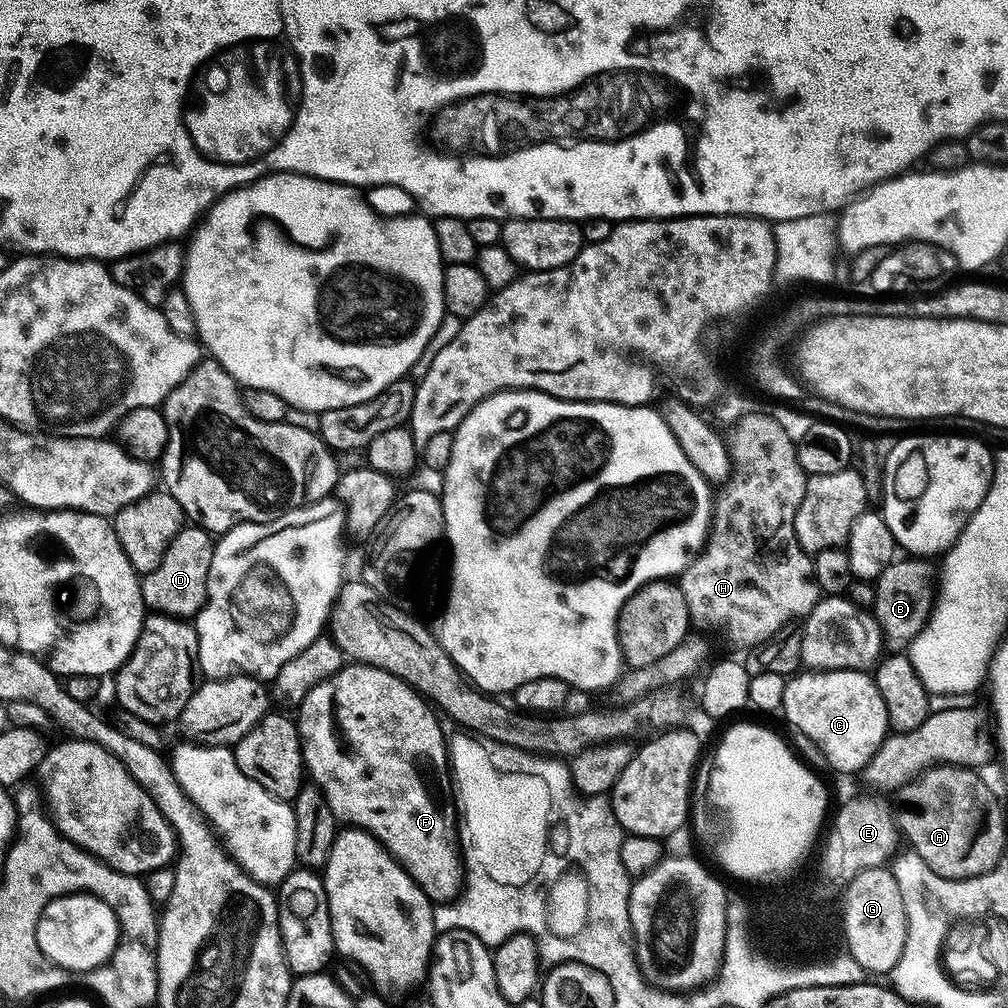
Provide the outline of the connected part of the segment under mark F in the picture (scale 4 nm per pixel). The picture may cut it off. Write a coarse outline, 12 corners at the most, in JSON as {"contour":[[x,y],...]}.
{"contour":[[348,662],[299,704],[304,767],[433,902],[466,884],[446,735]]}

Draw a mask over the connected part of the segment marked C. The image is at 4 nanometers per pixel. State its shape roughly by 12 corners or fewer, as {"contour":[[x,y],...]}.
{"contour":[[804,670],[782,716],[836,772],[890,732],[867,671]]}

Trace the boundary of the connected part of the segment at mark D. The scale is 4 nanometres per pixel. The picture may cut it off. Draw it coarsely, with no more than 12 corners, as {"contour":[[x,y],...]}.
{"contour":[[185,526],[143,573],[149,613],[195,618],[208,600],[213,533]]}

